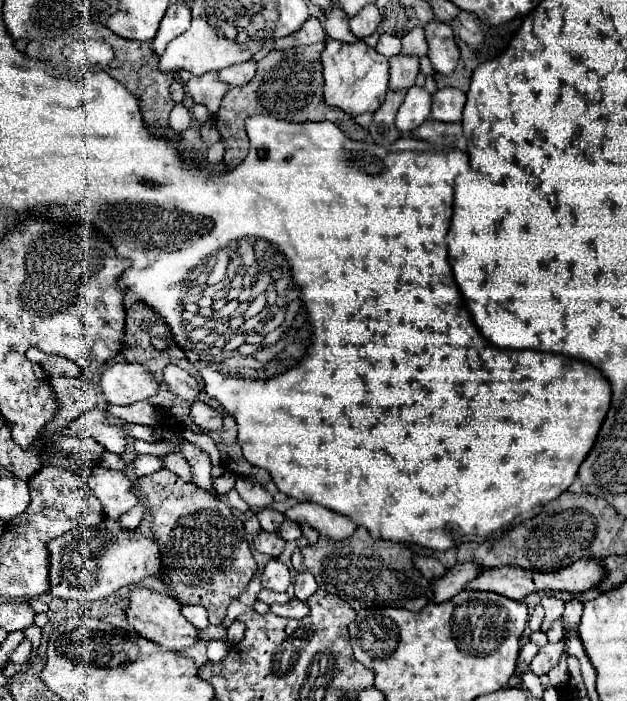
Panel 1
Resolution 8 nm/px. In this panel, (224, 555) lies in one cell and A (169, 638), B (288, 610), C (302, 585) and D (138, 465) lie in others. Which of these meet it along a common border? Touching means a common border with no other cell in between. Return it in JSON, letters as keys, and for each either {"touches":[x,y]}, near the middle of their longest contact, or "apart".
{"A":{"touches":[173,597]},"B":"apart","C":"apart","D":{"touches":[150,473]}}

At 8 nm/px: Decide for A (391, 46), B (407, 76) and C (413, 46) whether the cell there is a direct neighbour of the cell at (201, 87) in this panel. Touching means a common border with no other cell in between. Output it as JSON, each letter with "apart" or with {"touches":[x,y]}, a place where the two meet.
{"A":"apart","B":"apart","C":"apart"}

